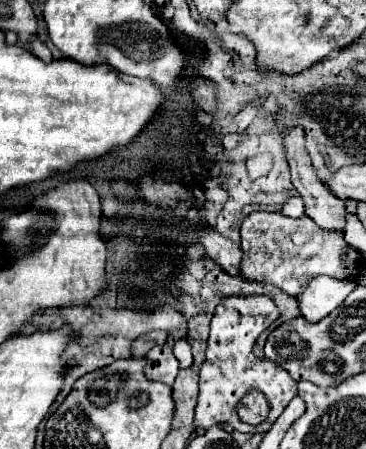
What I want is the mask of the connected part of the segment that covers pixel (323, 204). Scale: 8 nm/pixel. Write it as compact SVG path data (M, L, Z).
M298 127L298 129L288 129L282 137L282 145L286 149L286 157L288 157L288 163L290 163L290 171L292 171L292 185L296 187L296 191L302 195L304 199L304 213L314 219L314 223L320 227L320 229L330 229L330 231L340 231L344 233L346 231L346 207L344 203L334 197L324 183L320 183L320 179L316 177L316 171L314 167L310 165L310 157L304 149L304 131Z

